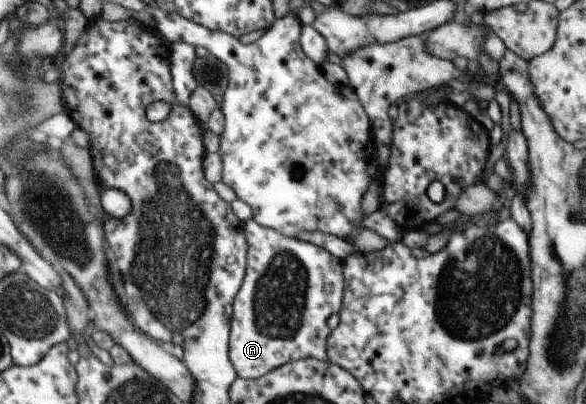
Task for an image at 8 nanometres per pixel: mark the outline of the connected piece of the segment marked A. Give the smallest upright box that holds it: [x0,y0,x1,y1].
[229,219,344,379]

